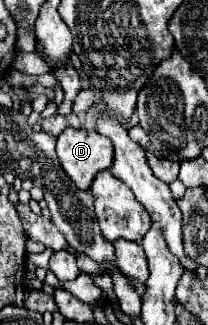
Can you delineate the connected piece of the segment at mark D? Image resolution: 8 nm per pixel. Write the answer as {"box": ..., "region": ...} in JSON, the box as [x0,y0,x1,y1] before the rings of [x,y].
{"box":[57,128,113,190],"region":[[[67,128],[57,138],[57,158],[79,190],[89,190],[97,172],[113,162],[111,140],[95,130]]]}

